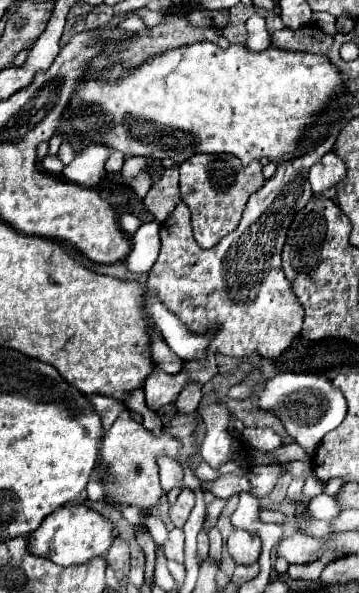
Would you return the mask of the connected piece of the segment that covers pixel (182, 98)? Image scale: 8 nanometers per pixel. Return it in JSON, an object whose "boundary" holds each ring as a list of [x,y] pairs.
{"boundary":[[[203,41],[147,57],[139,67],[127,69],[119,79],[107,81],[87,77],[71,95],[65,115],[71,115],[69,123],[79,135],[87,135],[95,145],[121,151],[125,157],[173,159],[181,165],[199,153],[231,153],[247,165],[253,159],[267,157],[269,161],[275,161],[281,155],[295,151],[303,129],[327,105],[327,99],[341,91],[341,87],[343,79],[327,57],[285,51],[273,45],[269,45],[267,51],[247,51],[241,43],[221,49],[215,43]]]}

